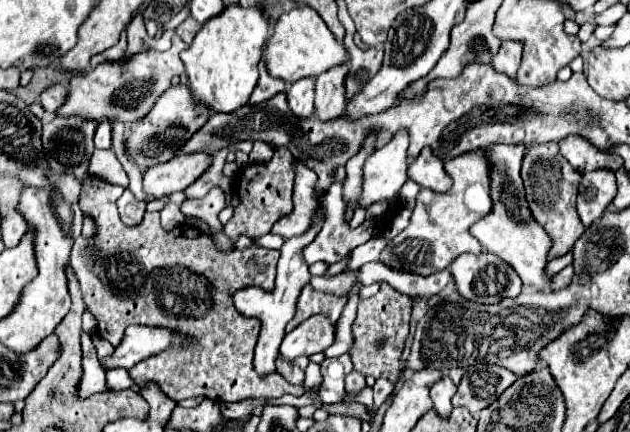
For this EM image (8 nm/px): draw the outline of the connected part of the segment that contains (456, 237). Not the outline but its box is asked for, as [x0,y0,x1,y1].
[379,151,491,275]

